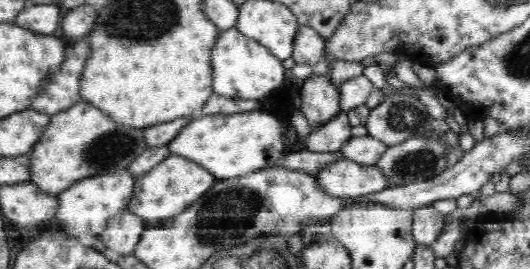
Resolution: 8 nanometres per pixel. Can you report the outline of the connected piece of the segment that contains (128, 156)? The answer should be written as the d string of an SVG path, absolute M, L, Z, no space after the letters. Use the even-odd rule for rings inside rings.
M83 101L71 110L53 116L53 122L42 135L41 142L29 154L32 183L47 193L58 195L78 181L128 168L148 149L144 128L121 125L103 109Z

